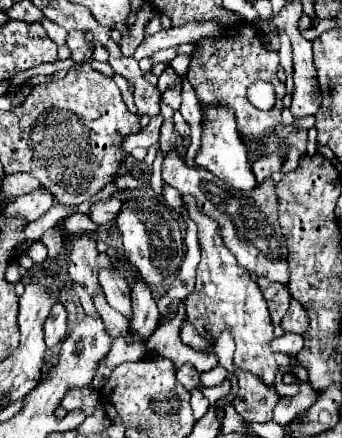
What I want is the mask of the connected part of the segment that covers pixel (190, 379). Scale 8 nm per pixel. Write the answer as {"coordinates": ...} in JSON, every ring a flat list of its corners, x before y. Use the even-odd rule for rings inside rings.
{"coordinates":[[185,363,183,367,177,369,177,381,179,381,187,391,191,391,191,389,199,389,199,385,201,385,201,381,199,381,199,373,195,371,195,367,193,367,191,363]]}

